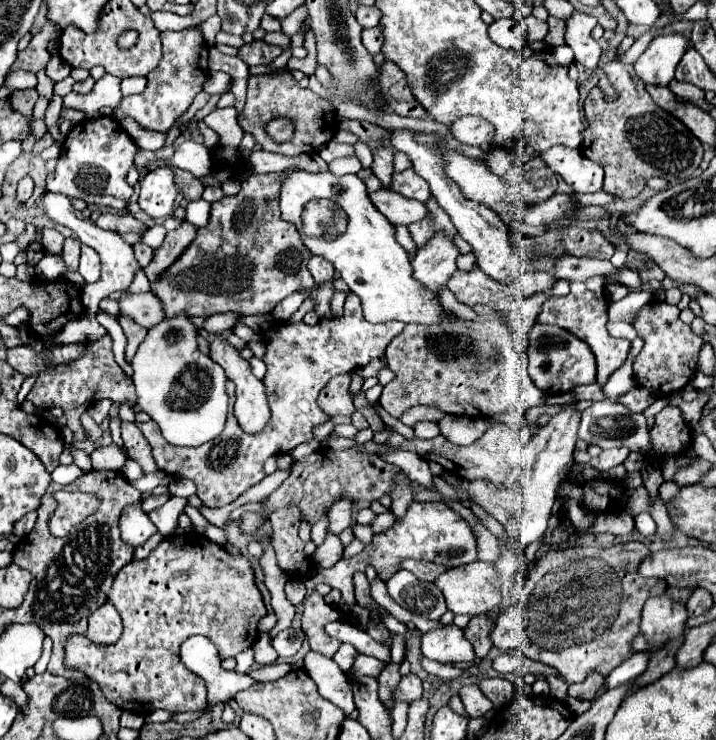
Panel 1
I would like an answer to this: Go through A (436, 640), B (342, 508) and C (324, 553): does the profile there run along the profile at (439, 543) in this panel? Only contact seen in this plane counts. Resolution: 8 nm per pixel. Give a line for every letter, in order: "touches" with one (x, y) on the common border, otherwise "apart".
A: apart
B: apart
C: touches (330, 567)

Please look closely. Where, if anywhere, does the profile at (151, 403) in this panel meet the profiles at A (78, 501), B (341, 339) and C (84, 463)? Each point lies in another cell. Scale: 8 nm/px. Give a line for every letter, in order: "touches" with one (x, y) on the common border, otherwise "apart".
A: apart
B: touches (206, 441)
C: apart

